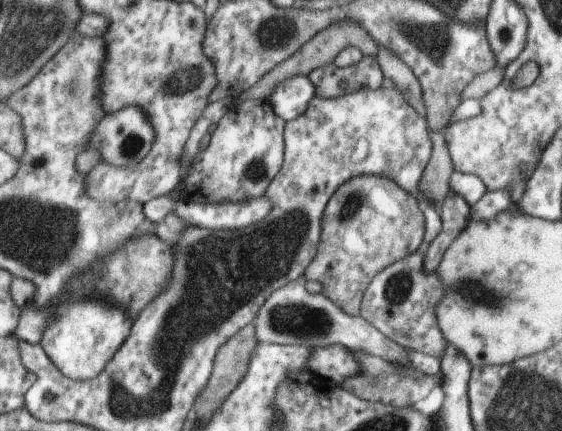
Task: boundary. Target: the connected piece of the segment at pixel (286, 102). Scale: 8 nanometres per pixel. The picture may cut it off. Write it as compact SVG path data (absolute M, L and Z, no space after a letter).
M309 76L291 77L273 89L269 100L278 115L286 122L293 121L308 112L315 90Z

